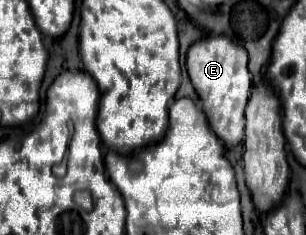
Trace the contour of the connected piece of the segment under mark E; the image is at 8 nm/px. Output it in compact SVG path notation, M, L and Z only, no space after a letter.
M210 34L190 46L186 68L216 136L226 146L238 146L244 138L244 108L252 88L248 52L244 52L240 44L232 44L232 40L228 40L224 34Z

